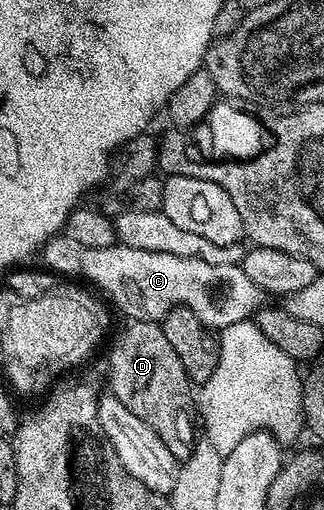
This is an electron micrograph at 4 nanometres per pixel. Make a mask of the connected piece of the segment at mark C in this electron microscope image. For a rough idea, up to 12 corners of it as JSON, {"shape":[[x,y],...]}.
{"shape":[[50,238],[53,274],[93,281],[132,321],[184,305],[221,331],[260,312],[240,265]]}

